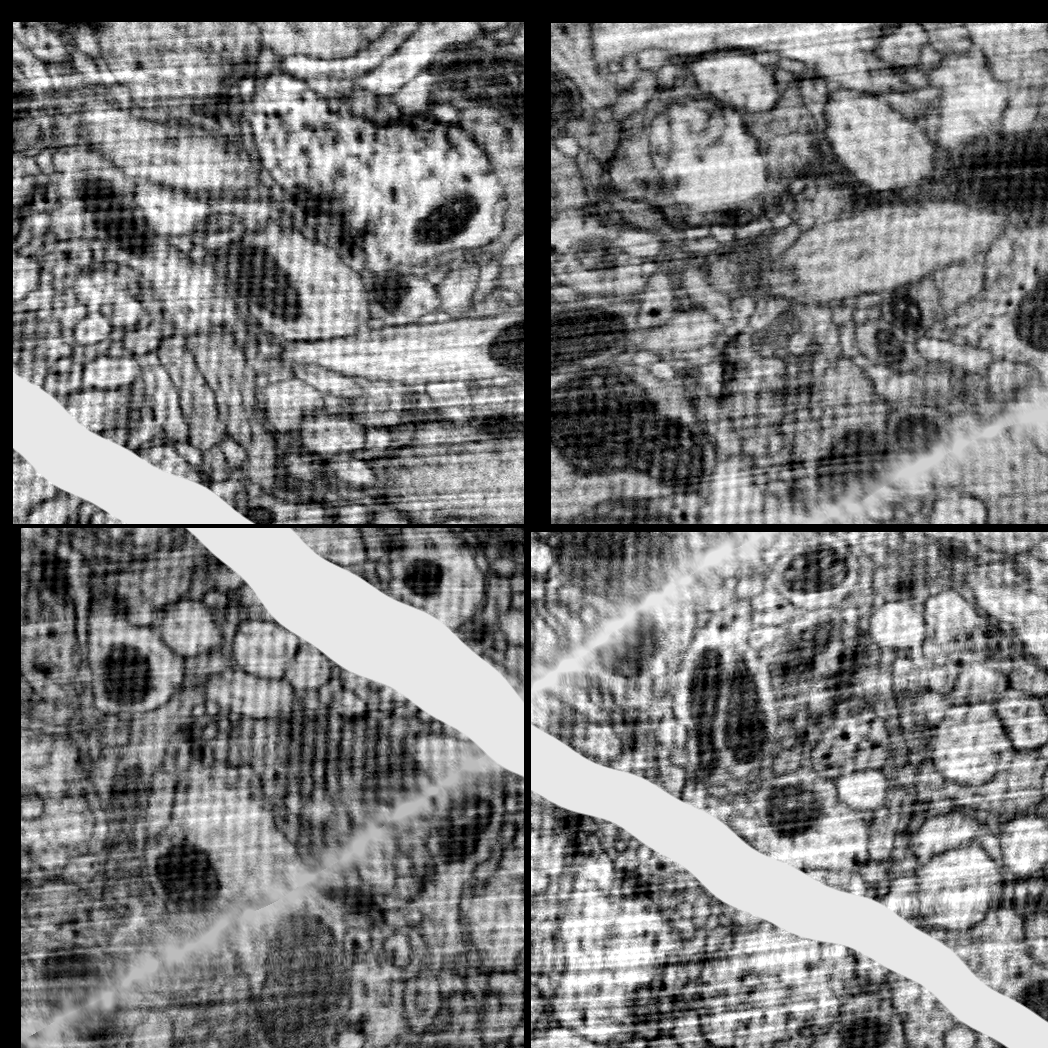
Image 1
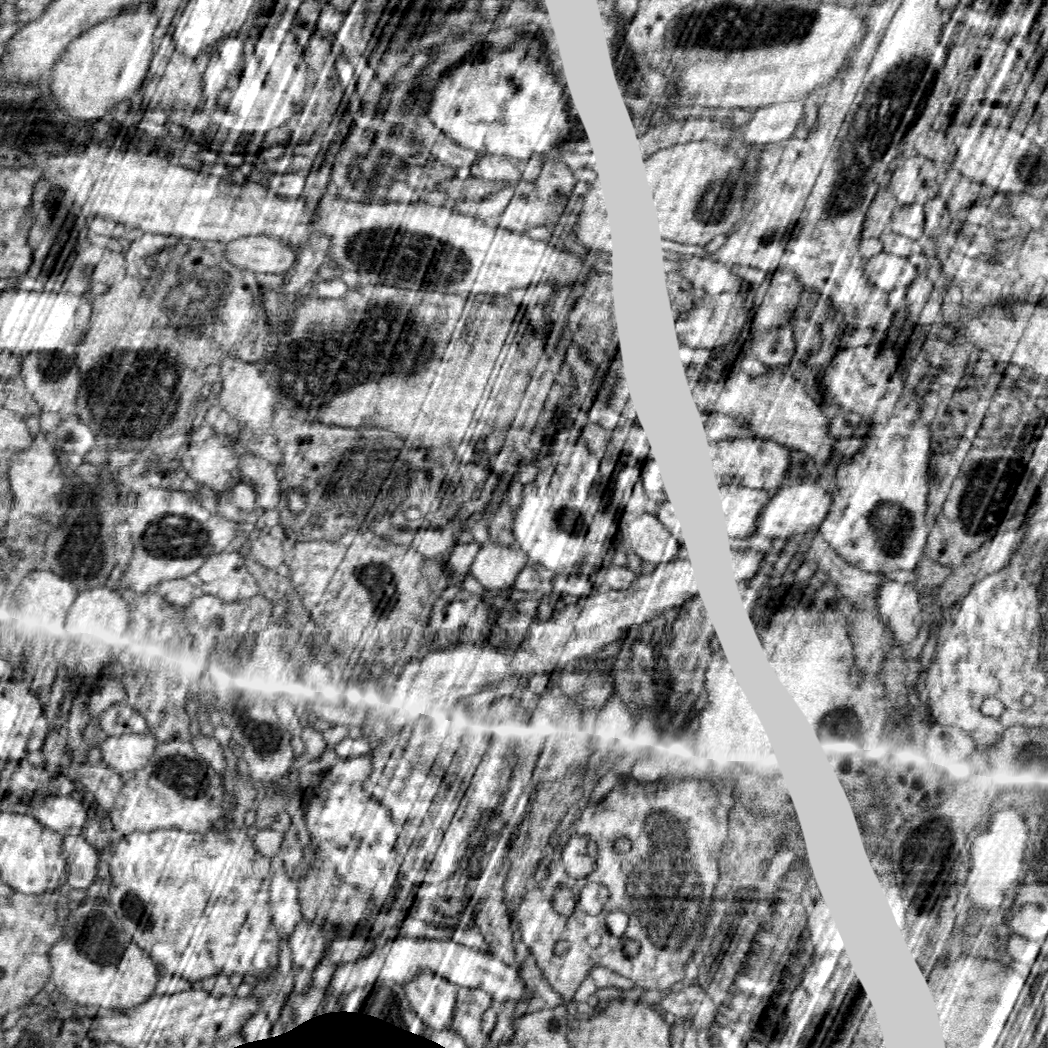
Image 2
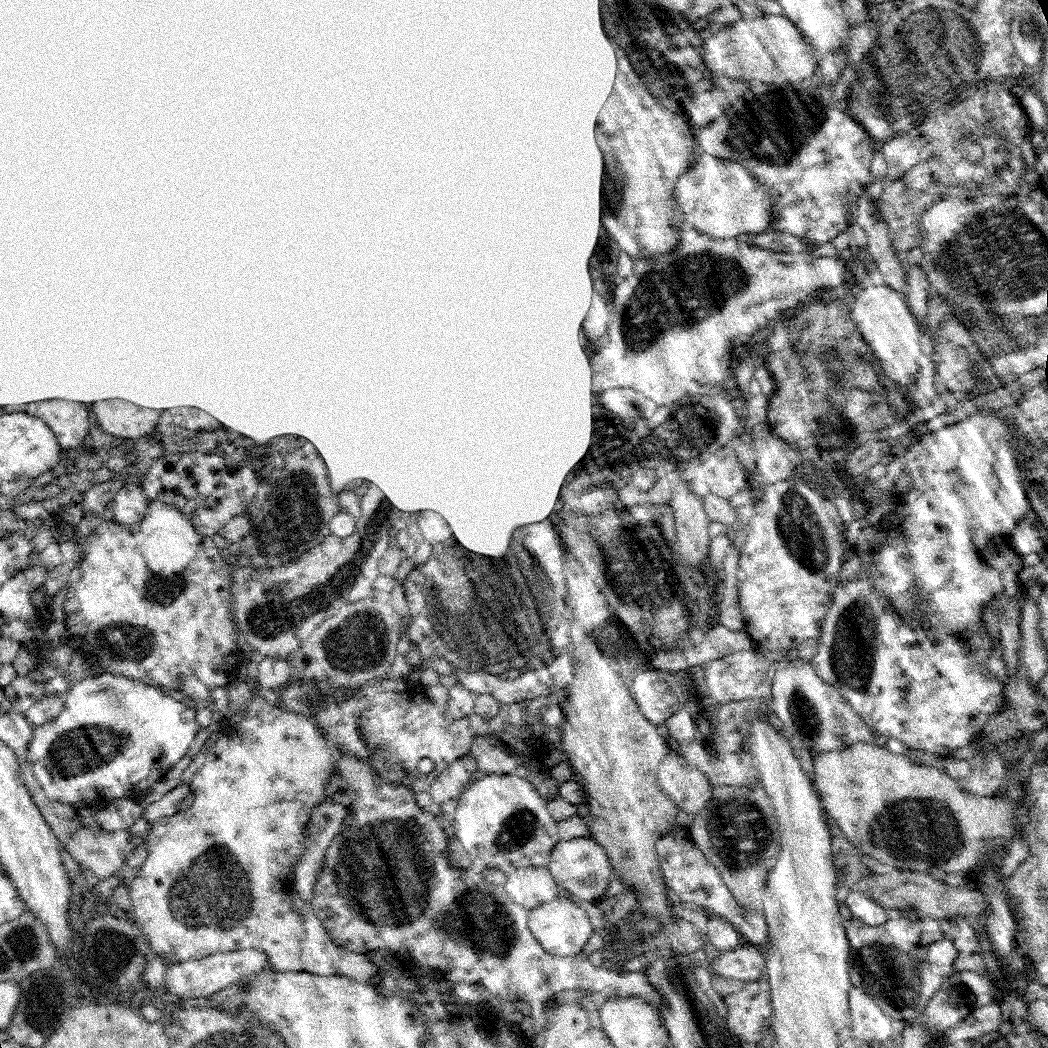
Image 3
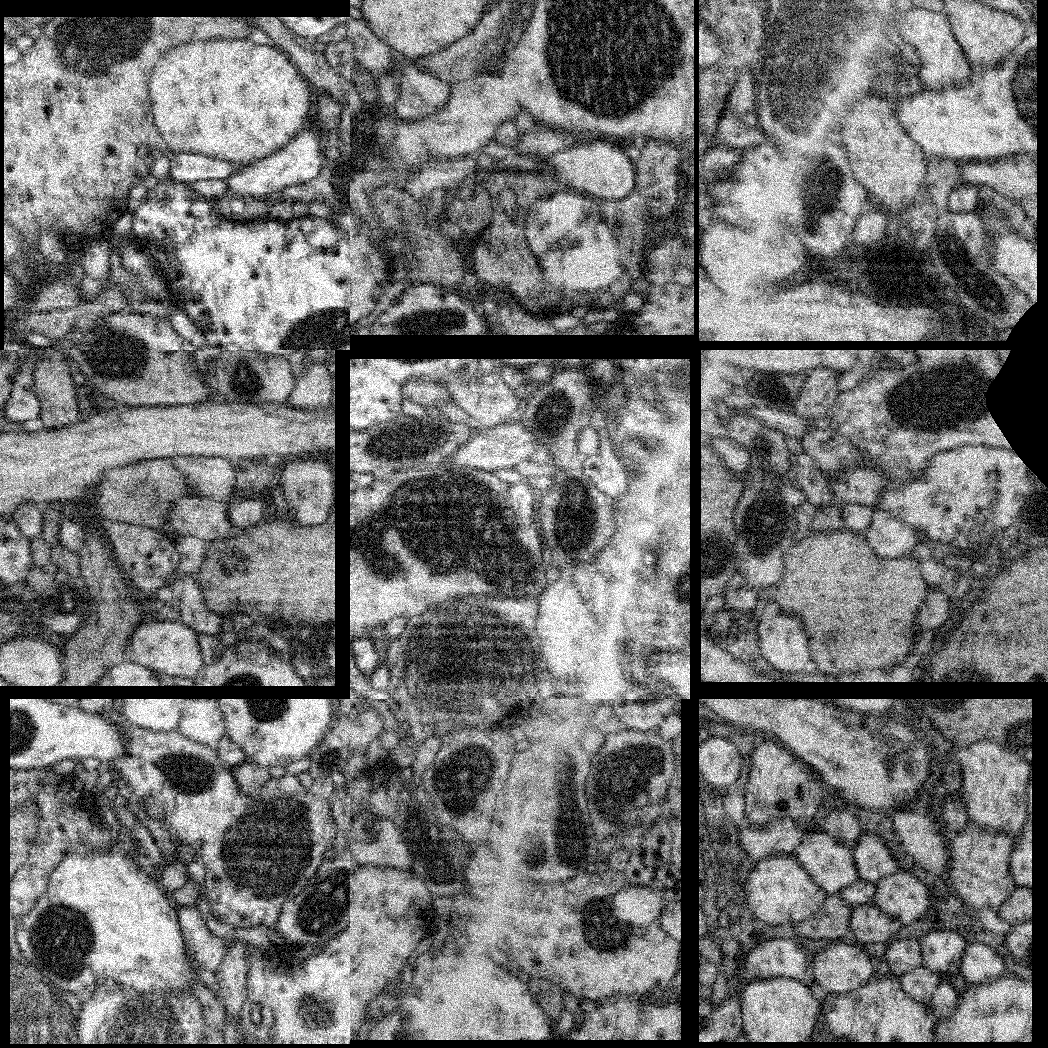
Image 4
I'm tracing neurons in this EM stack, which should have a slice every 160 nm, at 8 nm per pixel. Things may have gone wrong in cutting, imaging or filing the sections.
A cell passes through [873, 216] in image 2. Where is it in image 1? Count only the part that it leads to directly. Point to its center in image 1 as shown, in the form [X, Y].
[206, 428]

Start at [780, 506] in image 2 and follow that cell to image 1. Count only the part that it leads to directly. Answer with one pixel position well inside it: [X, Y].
[190, 630]

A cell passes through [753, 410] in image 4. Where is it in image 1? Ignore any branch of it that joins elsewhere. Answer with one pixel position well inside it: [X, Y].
[975, 360]

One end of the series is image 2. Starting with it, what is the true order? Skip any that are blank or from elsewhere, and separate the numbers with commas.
2, 1, 4, 3

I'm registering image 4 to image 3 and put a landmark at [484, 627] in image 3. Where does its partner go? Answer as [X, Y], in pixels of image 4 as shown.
[444, 684]

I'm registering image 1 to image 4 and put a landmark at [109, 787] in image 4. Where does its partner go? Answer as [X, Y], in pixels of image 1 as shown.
[227, 739]

